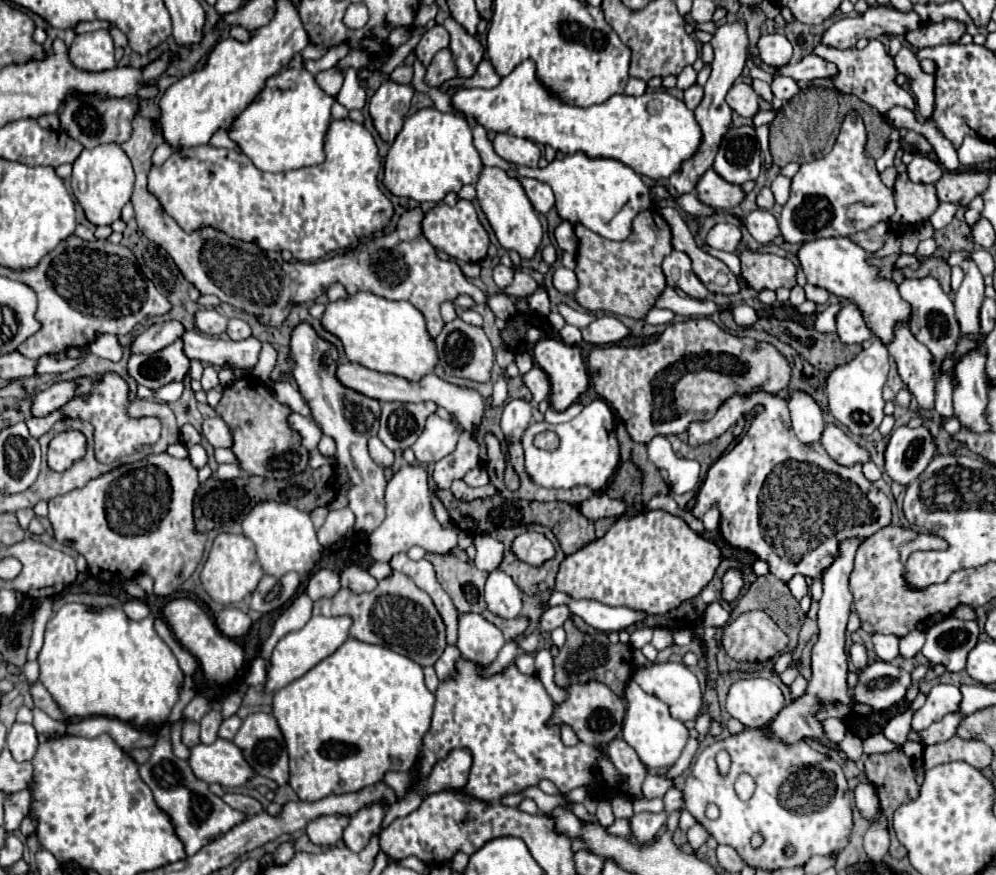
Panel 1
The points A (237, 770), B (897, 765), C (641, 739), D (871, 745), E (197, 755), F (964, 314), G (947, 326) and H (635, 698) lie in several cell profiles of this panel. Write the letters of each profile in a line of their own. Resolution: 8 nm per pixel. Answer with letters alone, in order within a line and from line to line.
A E
B
C H
D
F
G

